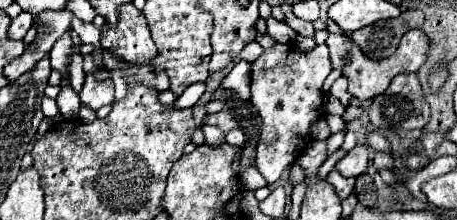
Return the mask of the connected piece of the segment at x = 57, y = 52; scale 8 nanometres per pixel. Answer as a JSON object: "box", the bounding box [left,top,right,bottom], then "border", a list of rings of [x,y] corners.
{"box":[49,31,71,83],"border":[[[65,31],[63,37],[59,37],[49,53],[51,57],[51,67],[55,71],[61,71],[63,73],[63,83],[67,81],[67,53],[71,49],[71,31]]]}

